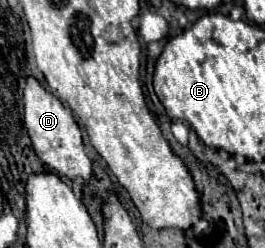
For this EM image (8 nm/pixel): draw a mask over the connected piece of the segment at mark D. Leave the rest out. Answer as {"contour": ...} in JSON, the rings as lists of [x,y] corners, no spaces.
{"contour":[[[34,77],[26,79],[24,87],[24,127],[32,141],[34,153],[58,175],[82,175],[84,181],[92,175],[92,162],[85,153],[82,133],[70,109],[58,97],[46,91]]]}

